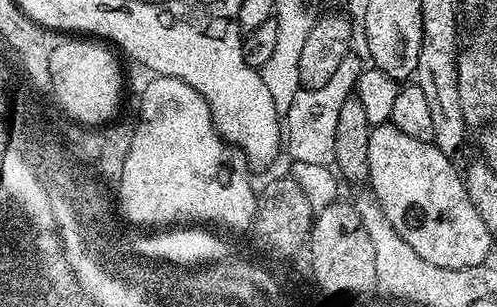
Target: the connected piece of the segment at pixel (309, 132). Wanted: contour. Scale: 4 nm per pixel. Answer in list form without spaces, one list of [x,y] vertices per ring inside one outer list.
[[[351,51],[343,57],[339,68],[335,69],[334,76],[326,85],[315,90],[302,88],[295,95],[291,109],[285,113],[285,149],[294,162],[324,167],[334,164],[336,121],[340,106],[352,96],[357,79],[364,71],[365,61],[362,59],[357,52]]]

